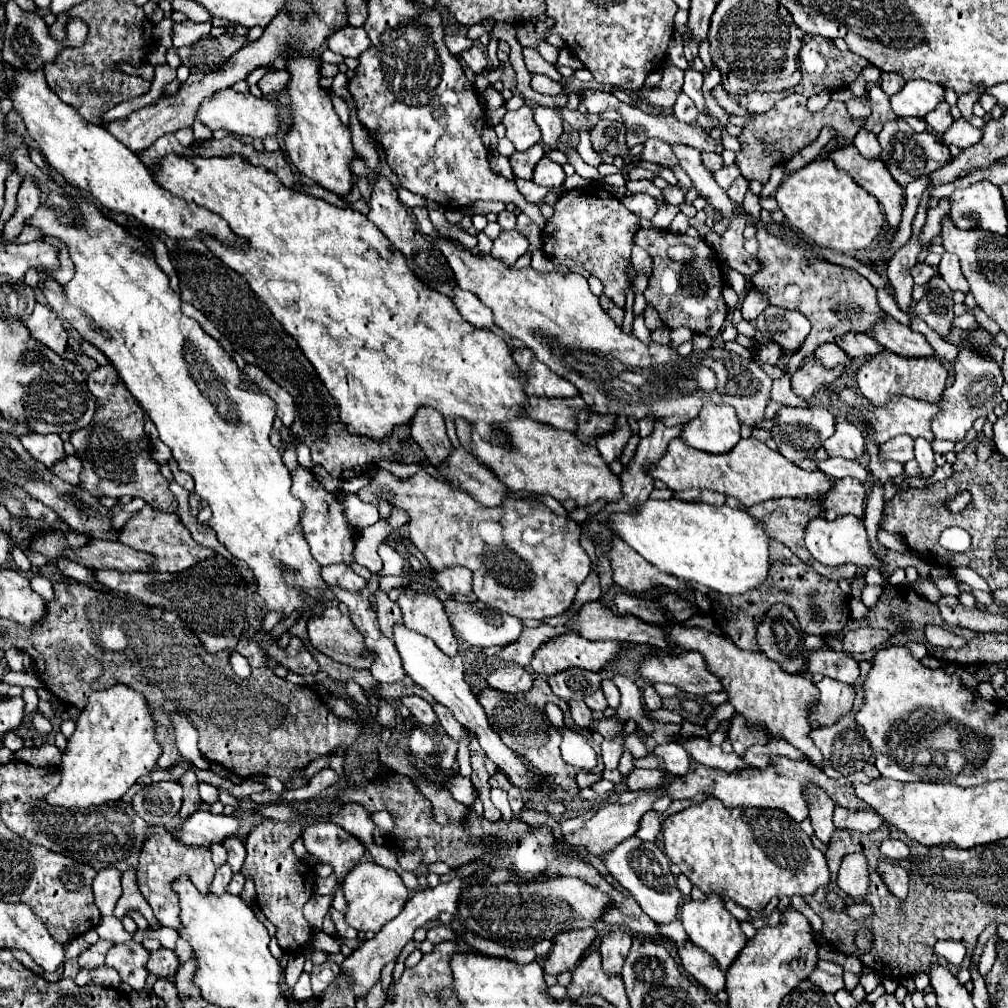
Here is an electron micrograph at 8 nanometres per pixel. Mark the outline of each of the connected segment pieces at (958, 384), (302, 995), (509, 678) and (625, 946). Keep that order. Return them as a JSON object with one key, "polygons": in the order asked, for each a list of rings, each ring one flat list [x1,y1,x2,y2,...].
{"polygons":[[[968,347,960,349,958,361,954,365,954,373,956,373,954,375,956,381,952,387,948,387,944,391,944,397,940,401,942,411,932,419,932,431,934,431,936,439,948,439,952,443,958,443,958,441,964,441,966,433,972,429,972,425,978,417,990,415,994,411,994,407,1004,401,1000,395,1004,377,992,359,978,355,976,351,972,351]],[[302,973,300,979,298,979,298,983,296,983,296,987,292,989,292,997,298,999,298,1001,302,1001,302,999,310,999,312,995,314,993,310,989,310,975,308,973]],[[502,667,488,677,488,685,492,689,504,691,504,693,520,693,532,689,532,673,524,667]],[[612,929,602,937,600,955,602,955,602,969,606,975,620,977,630,945,632,945,632,935,622,929]]]}

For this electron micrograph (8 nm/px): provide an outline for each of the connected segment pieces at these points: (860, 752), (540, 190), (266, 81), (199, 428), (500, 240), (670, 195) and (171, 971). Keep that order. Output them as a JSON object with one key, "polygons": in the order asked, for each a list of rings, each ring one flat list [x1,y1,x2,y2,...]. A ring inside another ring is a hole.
{"polygons":[[[862,685,856,687,856,701,854,709,836,721,830,727,818,727,812,729,812,739,816,747,824,753,824,773,828,777,846,777,854,771,860,771,862,765,870,759,870,743,862,741,856,733,850,733,848,729,854,729,854,715,862,707]],[[514,179,514,181,516,181,516,187,520,189,520,193,524,195,524,199,532,201,532,203,540,203,546,197,546,193,552,191,548,187,536,185,534,181,526,181,526,179]],[[272,71,258,81,258,87,264,97,278,97,286,89,286,83,288,83,288,71]],[[72,195,72,201,80,205,84,217,80,225,62,225,56,213,46,207,40,207,34,217,28,219,28,225,38,227,44,235,62,239,70,247,70,257,76,265,76,275,64,285,62,295,42,289,46,301,56,301,56,305,50,305,50,309,58,317,64,317,88,343,94,343,112,361,128,391,136,397,140,407,154,421,160,439,172,449,172,457,178,461,178,467,194,477,196,495,206,499,208,507,212,509,212,519,208,521,208,527,212,527,218,541,236,559,244,561,254,573,256,595,264,601,264,607,256,609,256,615,264,617,270,611,278,611,284,615,282,619,288,619,294,611,298,611,300,617,322,617,326,601,332,601,334,593,322,581,320,565,312,557,310,545,304,537,304,503,300,503,290,493,292,481,288,467,282,461,282,453,270,443,268,437,276,415,274,399,270,395,264,395,262,391,240,387,244,379,242,371,236,367,234,359,222,349,222,345,216,339,208,337,204,329,200,329,198,321,182,313,180,295,170,289,168,277,156,265,144,243,128,235,122,225,106,219,88,199],[82,311,86,311,92,321,110,335,110,339,90,329],[310,589,318,589,318,597,308,595],[306,599,310,599,312,605,308,605]],[[502,231,494,239,492,257,496,257,498,261,510,267,526,251,528,251,528,239,524,235,520,235,518,231]],[[668,185,668,187,662,189,662,195,664,195,666,203,670,203,670,205,680,205,684,201,684,191,680,187]],[[158,949,158,951,152,951,152,957,148,961,148,971,150,973,156,973,160,977,166,977,166,975,176,975,180,967,180,959,176,955,174,949]]]}

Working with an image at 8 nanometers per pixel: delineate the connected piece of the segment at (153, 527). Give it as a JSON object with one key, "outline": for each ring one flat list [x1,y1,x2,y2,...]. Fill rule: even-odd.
{"outline":[[144,505,138,513,132,515,132,519,120,529,120,543,130,545,136,551,146,551,156,555,156,565,154,571,164,571,164,573,176,573,176,571,184,571,208,557,214,557,216,551,212,547,202,547,200,543,196,543,190,535,190,531,182,525,182,521,178,519,178,513,166,513,160,511,152,505]]}

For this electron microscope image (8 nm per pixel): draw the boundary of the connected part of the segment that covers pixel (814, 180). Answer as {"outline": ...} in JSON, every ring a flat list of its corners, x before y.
{"outline":[[816,159,800,171,790,173,788,181,782,181,774,197,792,229,800,231,806,239,840,253,868,247,884,225,884,213,880,211,876,197,862,189,850,173,838,169,830,159]]}

